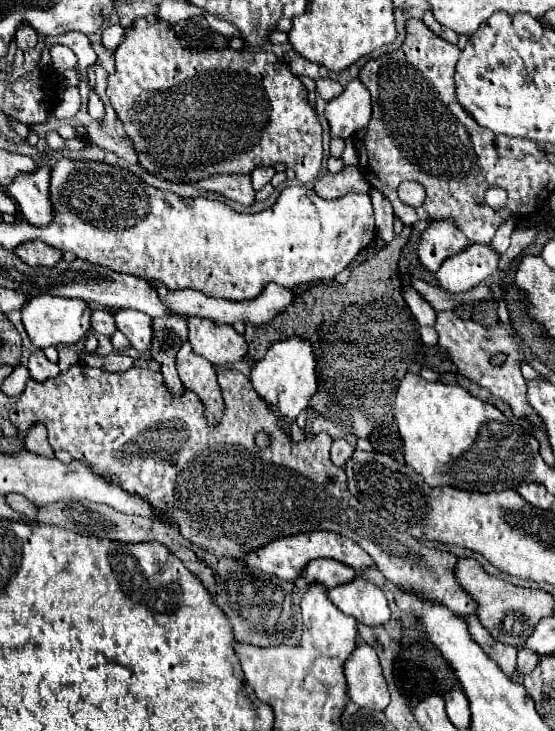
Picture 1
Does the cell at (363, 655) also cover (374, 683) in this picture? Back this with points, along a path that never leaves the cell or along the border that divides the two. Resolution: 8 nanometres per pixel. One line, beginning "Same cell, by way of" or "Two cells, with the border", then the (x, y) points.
Same cell, by way of (368, 669)

